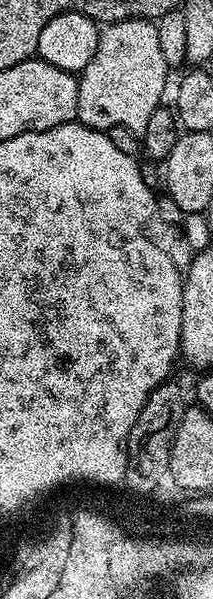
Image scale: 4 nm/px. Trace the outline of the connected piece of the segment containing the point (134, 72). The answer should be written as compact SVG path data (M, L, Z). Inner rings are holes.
M123 19L109 23L100 32L98 49L90 65L78 75L78 109L76 119L85 127L105 133L115 127L136 137L143 136L150 117L162 106L164 86L170 68L158 45L155 22L147 19Z

